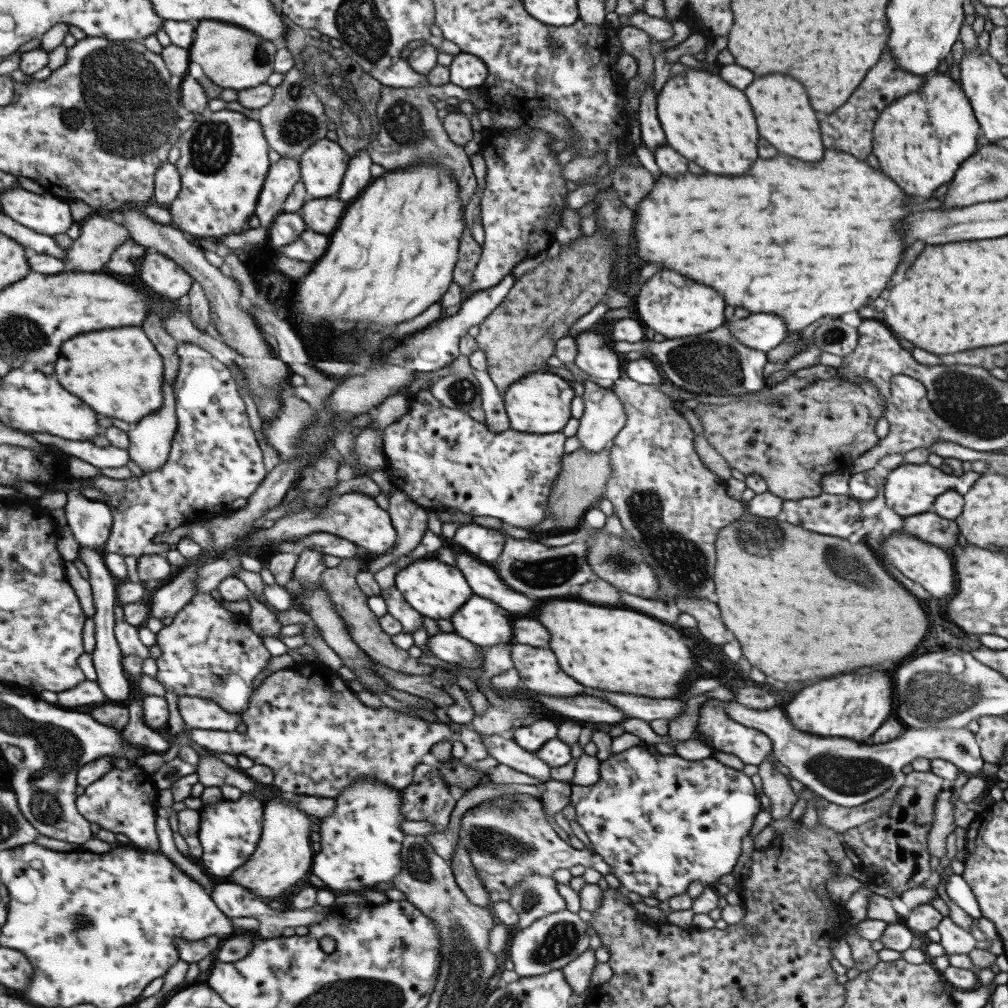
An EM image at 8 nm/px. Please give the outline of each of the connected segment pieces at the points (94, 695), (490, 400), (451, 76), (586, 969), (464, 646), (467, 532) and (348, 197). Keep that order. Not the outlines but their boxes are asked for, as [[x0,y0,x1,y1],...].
[[55,678,107,710],[473,370,509,432],[448,52,487,89],[560,949,596,998],[427,631,481,664],[453,523,503,560],[335,150,373,204]]

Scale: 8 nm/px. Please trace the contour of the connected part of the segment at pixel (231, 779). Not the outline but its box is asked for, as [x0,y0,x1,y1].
[195,749,257,795]

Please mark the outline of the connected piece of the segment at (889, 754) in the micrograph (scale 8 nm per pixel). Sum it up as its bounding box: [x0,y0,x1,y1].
[724,701,984,807]

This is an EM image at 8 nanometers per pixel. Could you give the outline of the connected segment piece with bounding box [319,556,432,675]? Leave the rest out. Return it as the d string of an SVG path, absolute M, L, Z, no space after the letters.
M351 556L343 558L334 567L325 567L321 572L319 587L327 595L335 612L341 617L348 635L355 645L367 655L373 663L379 663L391 670L404 675L427 675L432 667L419 663L417 659L410 658L405 650L400 650L389 640L389 635L385 634L378 623L378 618L373 615L367 607L367 597L356 586L356 574L362 571L367 560L362 556Z

